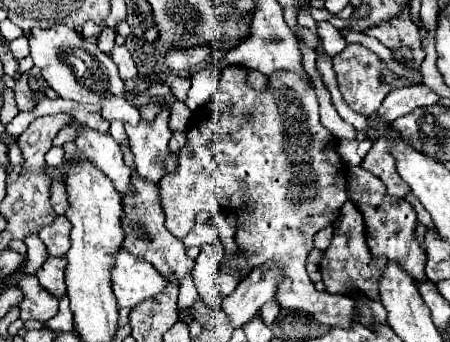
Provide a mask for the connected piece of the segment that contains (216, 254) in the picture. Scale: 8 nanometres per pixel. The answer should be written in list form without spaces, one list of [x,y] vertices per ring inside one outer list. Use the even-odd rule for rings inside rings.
[[[220,242],[202,246],[202,252],[196,260],[196,266],[192,270],[194,274],[194,284],[198,288],[200,298],[210,306],[210,310],[220,310],[222,298],[226,298],[238,284],[240,280],[228,274],[222,266],[222,246]]]

